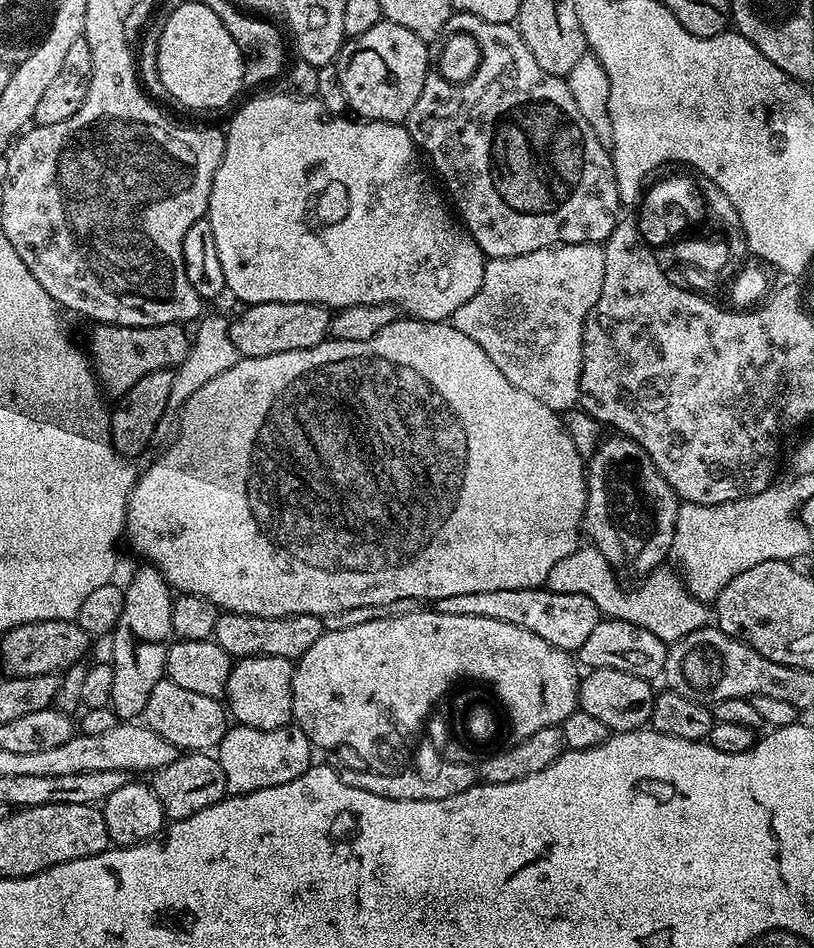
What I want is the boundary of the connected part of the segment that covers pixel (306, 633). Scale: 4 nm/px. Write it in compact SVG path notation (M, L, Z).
M221 611L214 624L211 639L233 658L242 656L273 656L298 662L325 632L323 619L314 614L294 614L282 618L262 618L254 614Z

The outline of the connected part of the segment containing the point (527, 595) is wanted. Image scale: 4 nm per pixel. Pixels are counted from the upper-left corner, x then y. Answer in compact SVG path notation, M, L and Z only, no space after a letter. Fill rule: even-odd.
M547 586L519 588L518 590L478 590L478 594L454 594L454 598L435 601L435 611L442 614L466 614L482 618L498 618L546 638L550 646L558 646L569 654L579 653L582 642L590 638L594 626L602 619L598 606L586 594L558 594Z

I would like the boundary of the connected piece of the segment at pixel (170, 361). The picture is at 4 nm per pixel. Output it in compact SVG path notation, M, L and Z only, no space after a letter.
M96 324L93 329L93 332L88 336L86 351L91 359L101 389L109 397L112 395L112 398L124 396L126 390L130 390L130 386L134 386L134 382L138 382L138 378L146 378L146 374L150 374L154 370L175 369L186 358L190 343L189 329L182 324L163 324L162 326L146 326L145 328L118 326L117 324Z

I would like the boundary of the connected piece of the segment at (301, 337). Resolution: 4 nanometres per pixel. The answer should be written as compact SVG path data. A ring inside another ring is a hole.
M266 302L250 304L240 317L231 321L230 338L241 357L262 358L290 350L313 348L329 339L332 312L323 304L295 304L294 302Z

